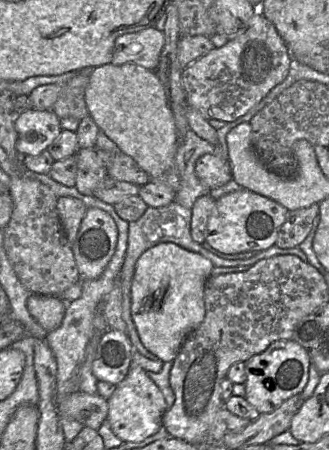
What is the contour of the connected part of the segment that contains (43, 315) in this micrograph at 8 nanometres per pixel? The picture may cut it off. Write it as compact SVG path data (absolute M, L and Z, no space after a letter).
M30 294L27 309L47 333L60 326L66 313L65 302L59 296Z

